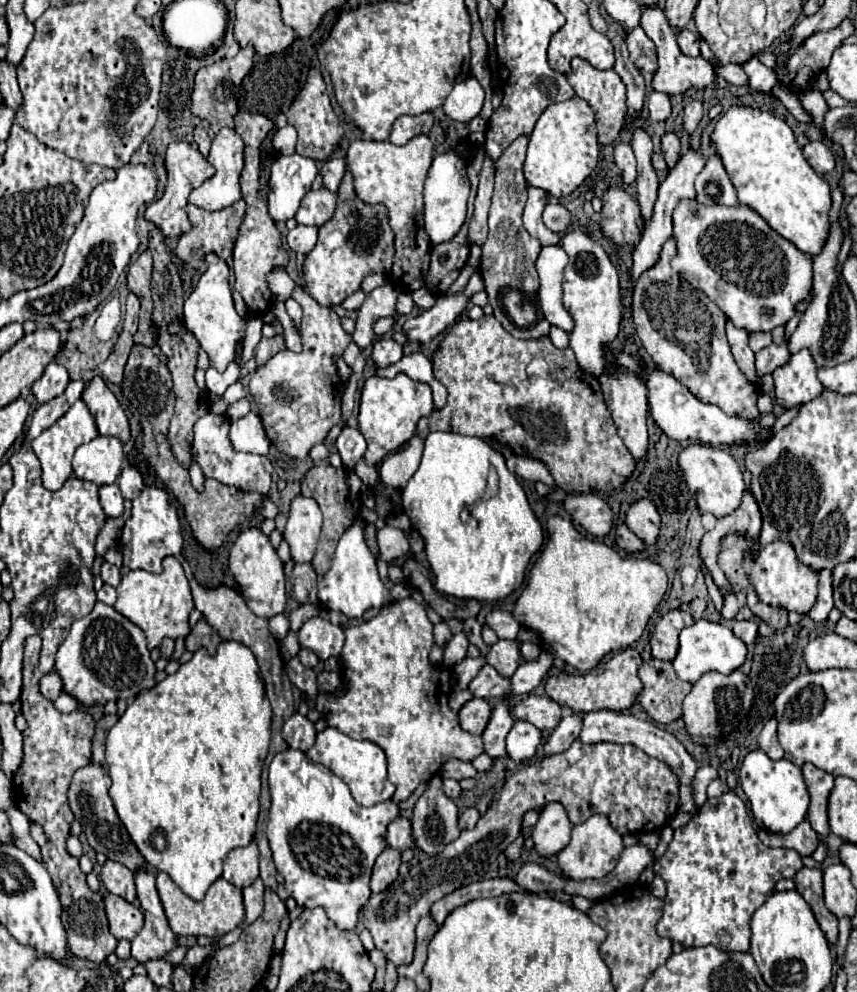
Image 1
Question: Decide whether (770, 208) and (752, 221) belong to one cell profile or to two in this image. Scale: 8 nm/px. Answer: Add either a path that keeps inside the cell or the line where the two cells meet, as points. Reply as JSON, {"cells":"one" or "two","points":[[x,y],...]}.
{"cells":"two","points":[[739,204],[756,210],[780,236],[789,240],[800,252],[804,252],[804,254],[812,258]]}

